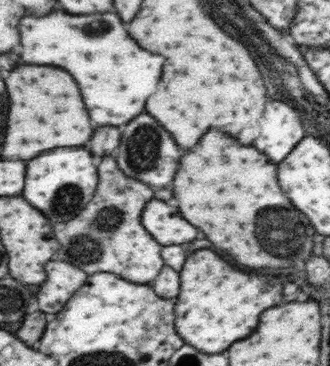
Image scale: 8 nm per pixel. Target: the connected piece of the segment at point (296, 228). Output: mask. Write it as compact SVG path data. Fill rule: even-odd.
M210 131L198 151L180 157L172 191L182 215L186 215L194 227L202 227L202 233L214 247L234 255L230 259L236 265L248 269L294 267L304 271L314 245L314 227L280 191L276 165L272 165L264 153L238 145L220 131ZM270 229L278 229L278 235L266 235Z

